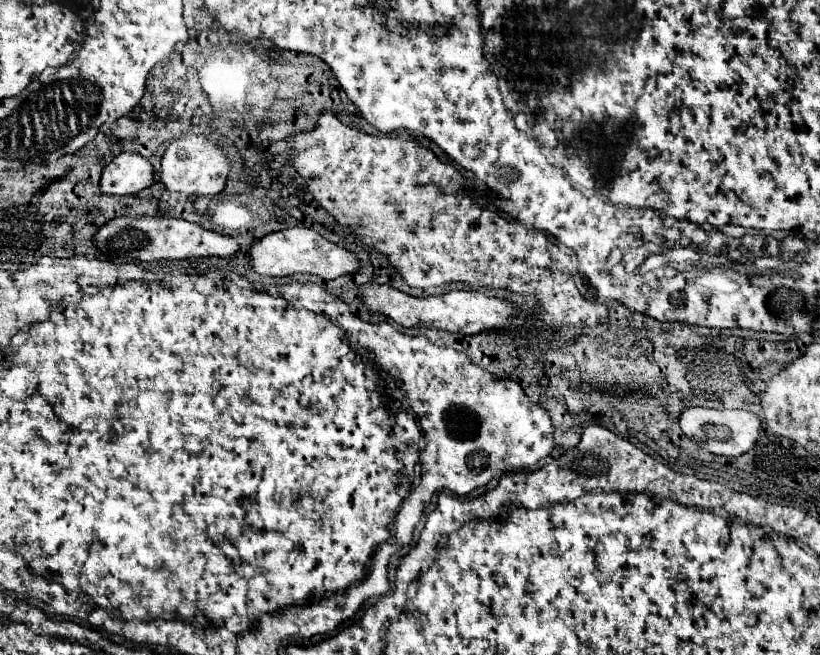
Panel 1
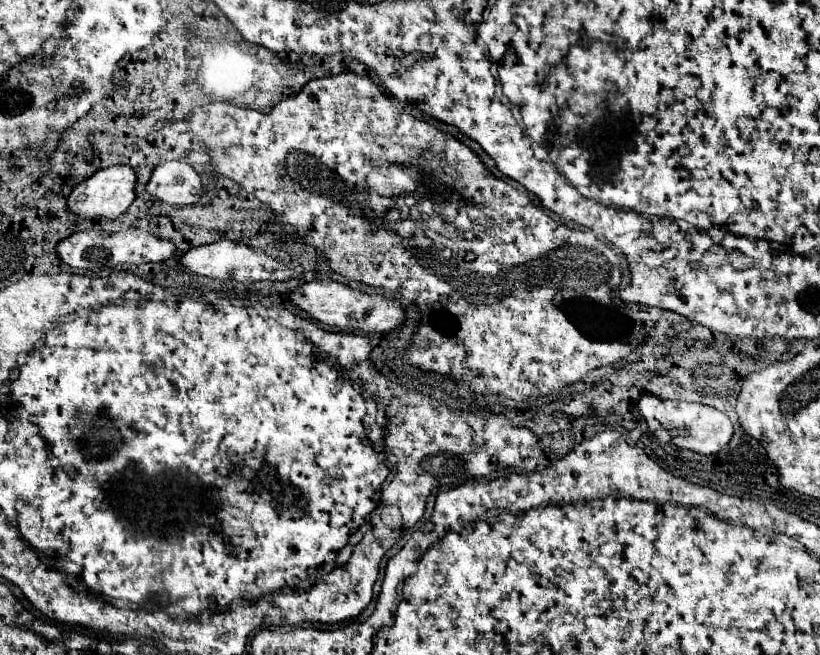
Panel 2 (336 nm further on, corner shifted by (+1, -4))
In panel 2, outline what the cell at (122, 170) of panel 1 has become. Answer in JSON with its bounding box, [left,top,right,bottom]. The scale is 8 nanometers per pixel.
[67,166,135,218]

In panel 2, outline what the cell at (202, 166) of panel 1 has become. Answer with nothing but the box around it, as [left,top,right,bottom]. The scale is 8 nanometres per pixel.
[145,160,203,206]

